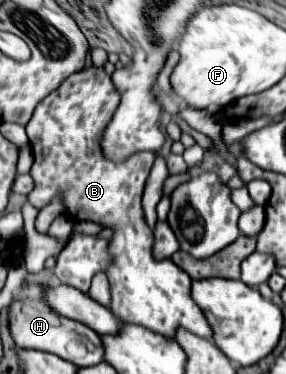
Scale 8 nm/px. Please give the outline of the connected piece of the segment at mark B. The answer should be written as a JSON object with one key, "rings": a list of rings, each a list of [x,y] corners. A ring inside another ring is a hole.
{"rings":[[[90,67],[82,69],[80,73],[74,73],[74,77],[68,77],[56,93],[50,93],[34,111],[32,119],[26,125],[26,133],[32,145],[34,153],[34,165],[32,165],[32,179],[36,183],[34,191],[28,195],[28,201],[42,209],[56,193],[62,193],[66,215],[74,221],[96,221],[104,223],[106,227],[114,229],[114,235],[110,239],[110,253],[114,255],[114,263],[108,267],[106,275],[110,281],[112,291],[112,313],[116,313],[124,323],[142,325],[154,333],[160,333],[162,337],[168,337],[176,341],[178,329],[186,329],[198,337],[212,339],[212,327],[206,321],[202,309],[192,299],[192,279],[188,273],[184,273],[178,265],[172,261],[158,261],[152,255],[154,235],[148,229],[144,215],[142,215],[142,193],[148,179],[148,173],[152,169],[152,163],[156,159],[154,153],[138,153],[136,157],[130,157],[124,161],[124,165],[112,165],[110,161],[104,161],[104,155],[100,155],[100,137],[104,131],[104,125],[108,125],[112,113],[116,111],[116,105],[120,103],[120,97],[110,81],[110,75],[102,67]]]}

